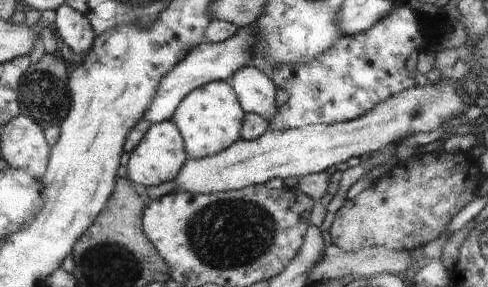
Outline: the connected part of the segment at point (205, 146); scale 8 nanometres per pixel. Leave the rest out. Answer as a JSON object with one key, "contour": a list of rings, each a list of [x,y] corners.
{"contour":[[[217,81],[188,93],[172,113],[172,123],[182,136],[187,157],[198,159],[213,156],[238,140],[241,137],[244,115],[241,101],[238,101],[230,82]]]}

